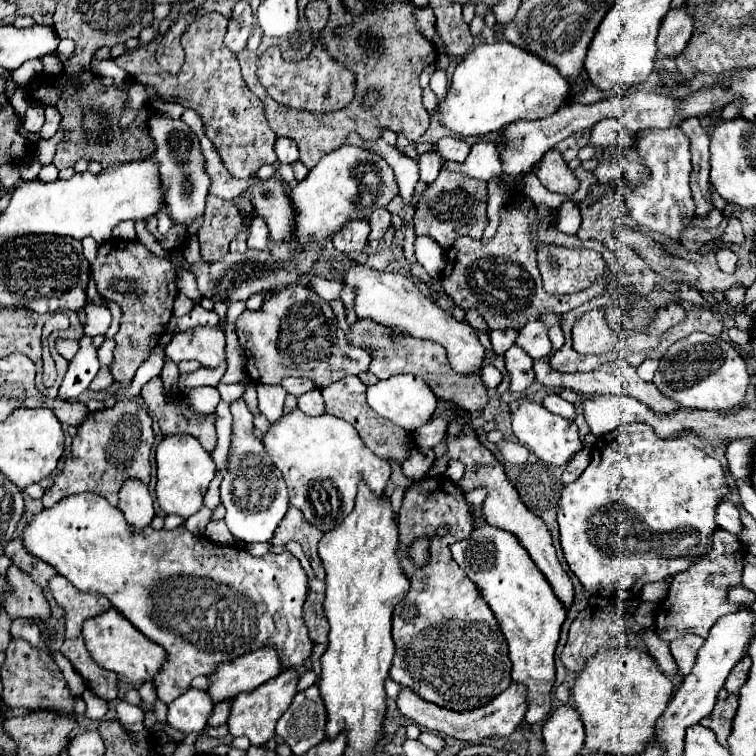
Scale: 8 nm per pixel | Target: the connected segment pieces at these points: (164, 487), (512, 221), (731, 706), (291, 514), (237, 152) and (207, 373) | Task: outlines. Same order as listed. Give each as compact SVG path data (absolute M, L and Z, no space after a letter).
M168 434L162 438L162 442L156 448L156 464L158 464L156 496L158 496L160 508L166 514L178 514L184 520L196 514L204 506L208 484L216 474L216 464L210 452L206 452L194 436Z
M506 204L500 208L500 228L496 236L484 246L480 240L472 240L468 236L456 238L452 248L446 254L446 268L440 274L442 288L454 298L456 306L462 310L476 308L484 322L488 324L488 330L494 328L514 328L520 330L528 322L538 320L542 314L564 314L580 304L584 300L576 300L576 294L572 296L552 296L542 290L542 280L536 268L536 260L530 254L534 250L532 246L532 236L536 234L538 240L542 242L554 242L564 248L590 248L596 250L604 256L608 264L618 264L616 256L602 246L596 240L584 240L584 244L576 236L566 236L562 234L554 222L550 224L534 224L536 222L536 212L530 208L528 212L514 208L512 204Z
M736 694L728 696L726 702L716 702L710 716L706 716L699 722L716 734L716 738L722 746L726 746L726 738L732 728L734 710L736 710Z
M290 506L288 514L284 516L284 522L278 526L278 530L276 530L274 538L272 538L272 544L274 546L284 546L286 542L296 540L302 546L306 558L310 560L316 578L324 580L326 572L324 572L322 560L320 560L320 556L316 552L316 544L318 544L320 538L322 538L322 530L318 530L316 526L312 528L312 524L304 520L304 516L300 514L300 510L296 510L294 506Z
M206 12L204 16L192 22L181 38L185 62L180 74L176 76L170 76L168 72L160 70L160 64L154 58L156 44L167 32L167 26L159 27L159 32L152 44L144 46L142 50L126 52L118 56L114 62L120 68L124 68L128 76L134 78L138 84L154 88L158 98L196 110L202 116L206 124L206 136L214 142L226 170L234 178L246 180L260 166L276 162L276 152L274 152L276 134L268 126L264 104L248 90L240 74L238 58L222 42L226 24L228 20L218 12Z
M218 366L218 370L198 368L192 374L180 376L180 384L178 386L180 386L182 392L188 392L190 388L196 388L196 386L218 386L218 382L224 376L224 372L226 372L226 366Z

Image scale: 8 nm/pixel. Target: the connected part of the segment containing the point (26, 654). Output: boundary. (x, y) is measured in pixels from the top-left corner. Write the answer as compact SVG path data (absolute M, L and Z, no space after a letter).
M12 640L8 646L8 654L2 670L2 700L12 708L28 708L28 710L52 710L56 714L74 714L74 696L70 694L68 682L64 680L60 668L52 660L52 656L44 650L30 646L24 640Z

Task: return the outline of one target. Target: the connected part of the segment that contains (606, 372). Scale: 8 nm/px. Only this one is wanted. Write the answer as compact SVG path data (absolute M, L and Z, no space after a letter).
M536 360L534 362L534 372L536 372L536 380L546 384L546 386L562 386L562 388L570 388L582 396L600 396L600 394L618 394L618 396L630 396L640 400L642 404L646 404L650 410L654 410L656 414L674 414L680 408L676 406L676 402L672 402L672 398L666 398L664 394L660 394L660 390L656 390L654 382L644 382L638 378L636 368L630 366L624 360L618 360L614 364L604 364L600 370L594 372L580 372L580 374L562 374L550 368L548 362L544 360Z

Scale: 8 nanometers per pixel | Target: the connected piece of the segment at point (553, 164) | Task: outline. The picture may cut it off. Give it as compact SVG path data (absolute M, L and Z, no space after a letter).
M550 150L548 154L544 154L544 158L538 164L536 176L544 188L556 194L572 196L580 188L580 180L574 176L574 172L568 168L560 152L556 150Z

